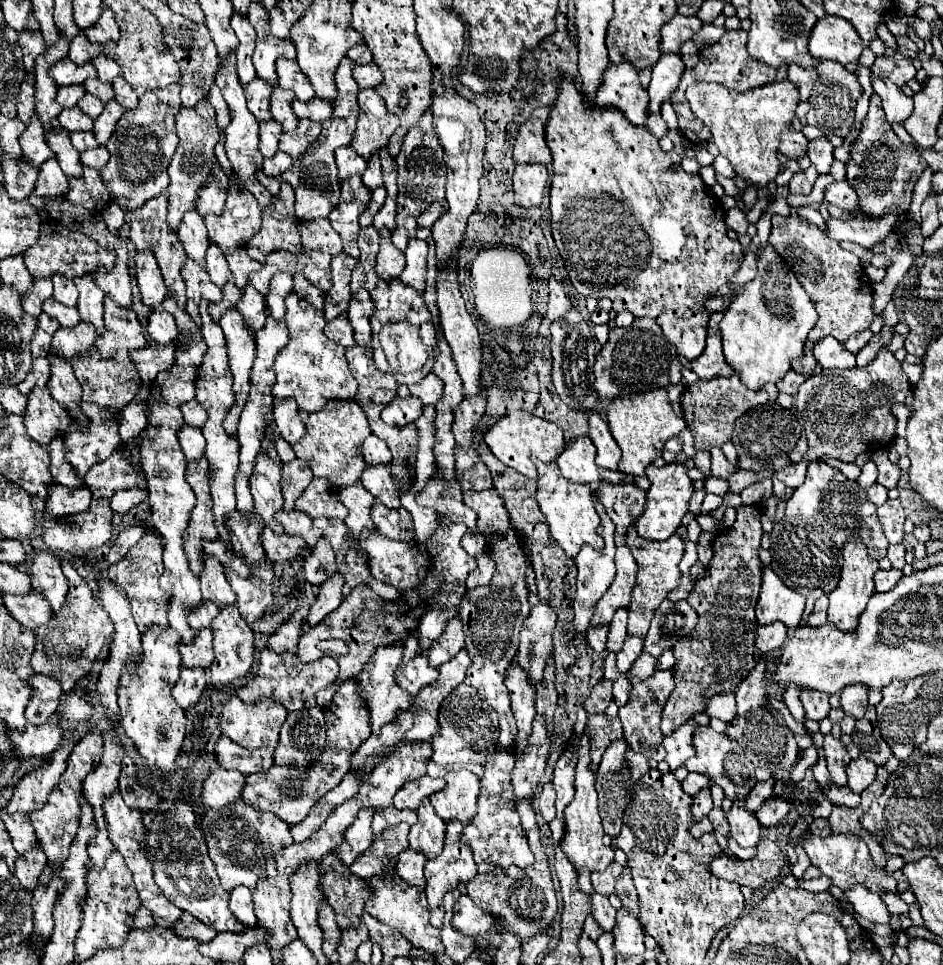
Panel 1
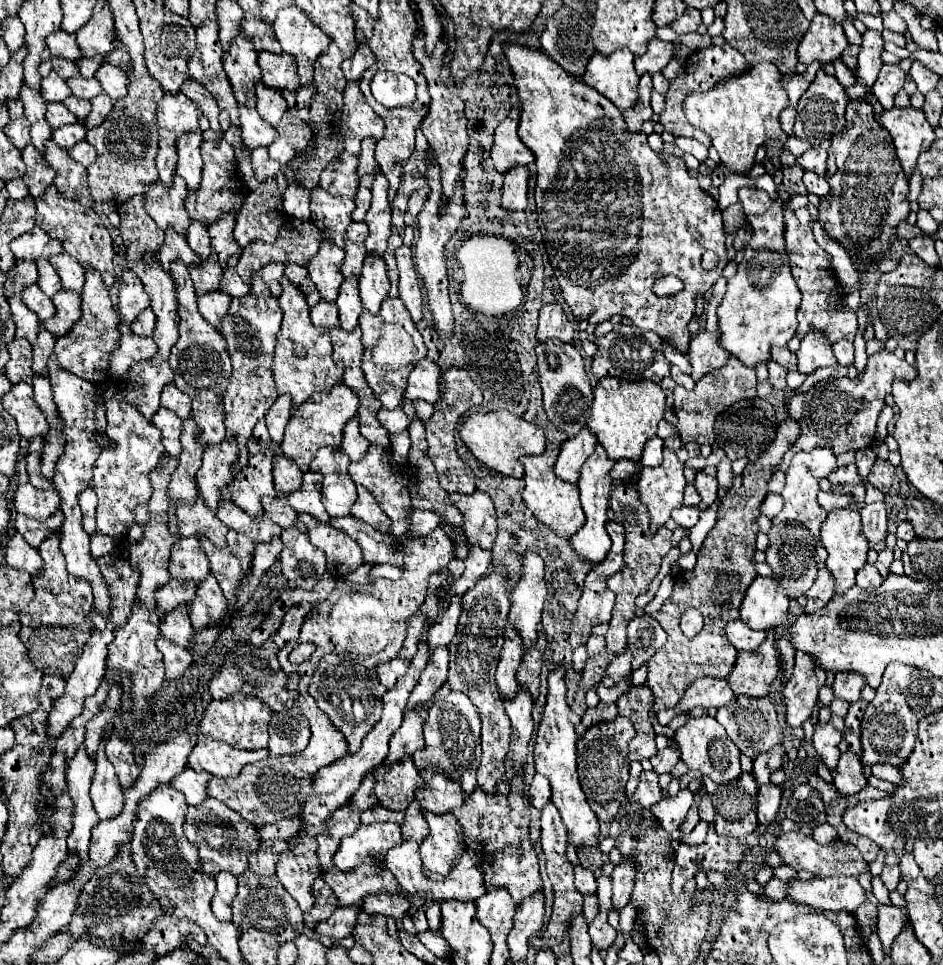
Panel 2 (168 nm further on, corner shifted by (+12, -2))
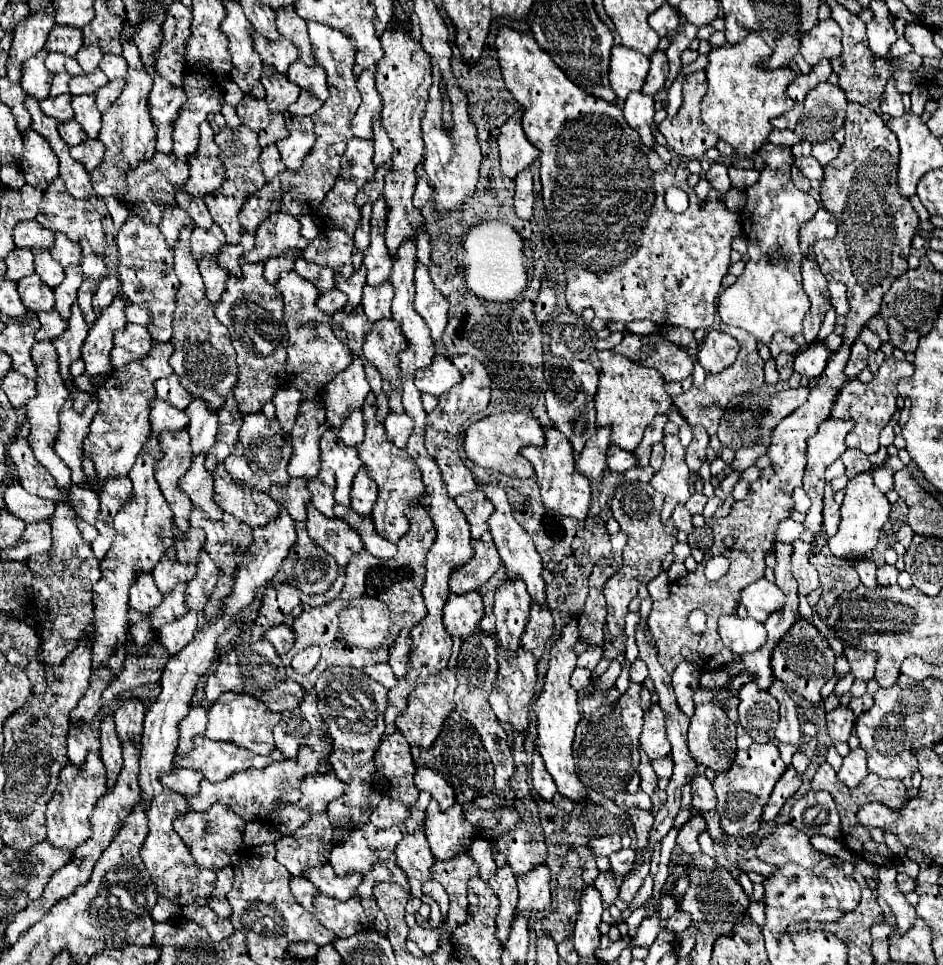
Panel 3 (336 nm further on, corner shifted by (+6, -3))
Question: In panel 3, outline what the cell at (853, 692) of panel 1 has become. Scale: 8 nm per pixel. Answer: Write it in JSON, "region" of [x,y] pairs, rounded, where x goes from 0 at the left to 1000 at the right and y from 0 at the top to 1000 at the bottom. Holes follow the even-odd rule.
{"region":[[[895,672],[895,680],[901,686],[901,698],[906,703],[912,703],[916,707],[923,707],[927,703],[929,680],[925,680],[925,676],[916,676],[914,672]]]}

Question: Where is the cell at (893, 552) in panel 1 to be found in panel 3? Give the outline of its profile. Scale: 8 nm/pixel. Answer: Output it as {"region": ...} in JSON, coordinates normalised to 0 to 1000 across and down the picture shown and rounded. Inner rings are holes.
{"region":[[[937,584],[937,587],[931,589],[931,605],[933,605],[933,607],[950,605],[950,599],[952,599],[952,589],[950,589],[950,587]]]}

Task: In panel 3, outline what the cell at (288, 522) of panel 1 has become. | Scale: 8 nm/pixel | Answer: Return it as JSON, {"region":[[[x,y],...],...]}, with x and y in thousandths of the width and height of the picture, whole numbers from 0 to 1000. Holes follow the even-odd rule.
{"region":[[[308,495],[305,504],[301,506],[286,506],[284,512],[305,528],[310,539],[324,541],[324,522],[329,520],[329,510],[324,508],[324,497]]]}

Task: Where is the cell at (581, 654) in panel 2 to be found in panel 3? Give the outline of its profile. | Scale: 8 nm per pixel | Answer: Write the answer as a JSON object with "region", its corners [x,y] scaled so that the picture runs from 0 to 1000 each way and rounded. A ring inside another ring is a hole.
{"region":[[[611,692],[609,696],[607,696],[607,711],[611,713],[611,715],[617,715],[617,713],[624,713],[626,711],[626,701],[628,701],[628,696],[624,694],[624,692]]]}

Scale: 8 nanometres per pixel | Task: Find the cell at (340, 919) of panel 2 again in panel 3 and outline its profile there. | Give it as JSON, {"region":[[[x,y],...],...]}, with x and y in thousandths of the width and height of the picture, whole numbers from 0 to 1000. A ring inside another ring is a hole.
{"region":[[[337,926],[333,933],[333,949],[352,964],[358,972],[371,972],[378,966],[390,964],[390,951],[382,939],[382,931],[358,935],[344,926]]]}

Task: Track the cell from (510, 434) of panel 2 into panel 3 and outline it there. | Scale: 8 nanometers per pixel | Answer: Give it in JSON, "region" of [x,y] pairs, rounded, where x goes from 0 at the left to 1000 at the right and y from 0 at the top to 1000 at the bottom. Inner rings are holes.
{"region":[[[532,427],[532,429],[522,429],[511,435],[505,435],[496,441],[494,454],[492,454],[492,468],[503,481],[511,485],[520,485],[524,489],[532,489],[541,495],[562,495],[564,493],[564,481],[551,470],[551,464],[556,462],[575,464],[577,446],[566,431],[554,429],[554,427]]]}

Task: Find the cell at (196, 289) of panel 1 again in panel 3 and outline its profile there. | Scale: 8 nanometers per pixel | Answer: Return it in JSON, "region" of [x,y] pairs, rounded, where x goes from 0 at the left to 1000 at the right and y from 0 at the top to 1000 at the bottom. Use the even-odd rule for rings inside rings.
{"region":[[[178,216],[178,220],[174,220],[174,228],[170,232],[170,238],[176,247],[176,253],[185,259],[191,247],[191,240],[195,234],[201,234],[204,230],[199,228],[199,222],[193,216]]]}

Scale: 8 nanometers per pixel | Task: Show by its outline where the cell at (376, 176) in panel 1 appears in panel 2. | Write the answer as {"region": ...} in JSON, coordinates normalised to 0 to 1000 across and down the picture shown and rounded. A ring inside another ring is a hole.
{"region":[[[386,144],[386,146],[384,146],[382,173],[380,173],[380,181],[382,181],[382,183],[386,183],[386,181],[390,181],[390,179],[394,179],[394,177],[399,175],[397,152],[399,152],[399,146],[397,146],[397,144]]]}

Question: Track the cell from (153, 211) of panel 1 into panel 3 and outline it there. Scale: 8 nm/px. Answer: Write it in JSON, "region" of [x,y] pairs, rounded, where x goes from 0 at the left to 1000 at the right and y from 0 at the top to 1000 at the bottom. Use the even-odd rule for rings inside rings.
{"region":[[[165,354],[161,359],[161,365],[153,369],[153,373],[134,377],[131,381],[119,385],[115,396],[104,402],[106,425],[100,431],[95,439],[95,450],[89,456],[89,470],[102,481],[104,504],[110,493],[127,493],[127,489],[136,491],[140,481],[144,479],[148,464],[159,454],[159,419],[165,412],[163,396],[182,388],[182,379],[178,377],[182,365],[185,363],[180,354]]]}

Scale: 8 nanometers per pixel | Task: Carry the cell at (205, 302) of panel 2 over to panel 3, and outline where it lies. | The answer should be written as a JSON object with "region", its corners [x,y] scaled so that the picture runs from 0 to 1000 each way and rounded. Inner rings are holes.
{"region":[[[212,269],[212,284],[218,296],[218,309],[229,315],[233,311],[233,307],[240,303],[240,290],[242,290],[242,282],[238,282],[229,269]]]}

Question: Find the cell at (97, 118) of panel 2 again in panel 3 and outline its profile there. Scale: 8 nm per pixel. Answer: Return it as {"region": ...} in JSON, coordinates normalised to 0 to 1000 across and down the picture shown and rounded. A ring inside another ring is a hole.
{"region":[[[119,83],[110,91],[106,91],[106,95],[102,95],[102,112],[106,116],[112,116],[125,104],[131,87],[134,87],[131,83]]]}

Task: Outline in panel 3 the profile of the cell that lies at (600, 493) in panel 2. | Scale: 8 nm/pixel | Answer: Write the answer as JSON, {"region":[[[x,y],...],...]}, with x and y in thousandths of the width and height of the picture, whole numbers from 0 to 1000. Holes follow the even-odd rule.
{"region":[[[649,460],[643,468],[643,479],[645,479],[647,489],[664,489],[664,487],[672,485],[674,475],[670,473],[670,468],[662,468],[660,464],[653,464]]]}

